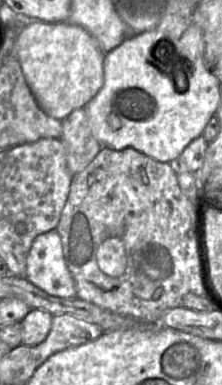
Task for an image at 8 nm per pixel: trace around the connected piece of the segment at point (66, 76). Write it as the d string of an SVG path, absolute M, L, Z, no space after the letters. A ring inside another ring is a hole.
M32 22L19 29L16 37L16 58L26 82L40 107L49 116L62 120L72 111L84 108L104 84L105 53L95 38L84 28L67 22Z

